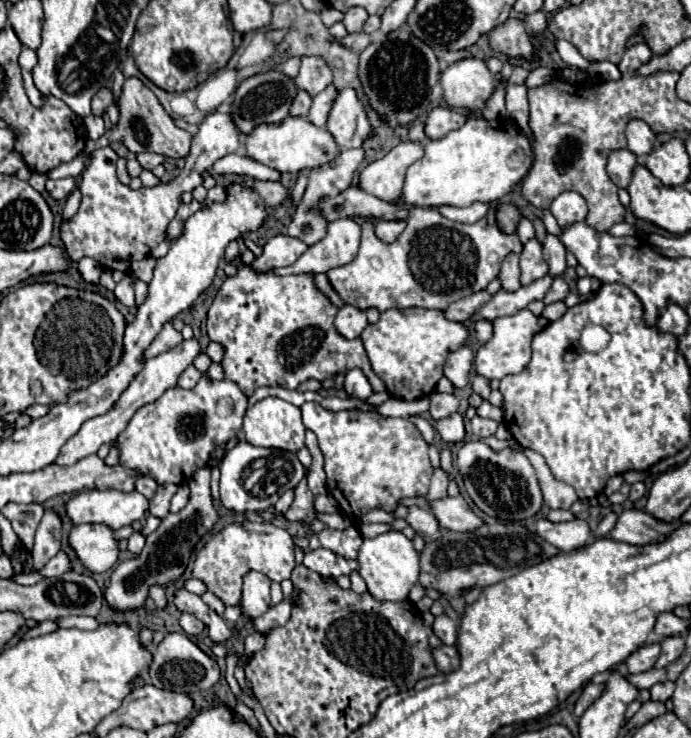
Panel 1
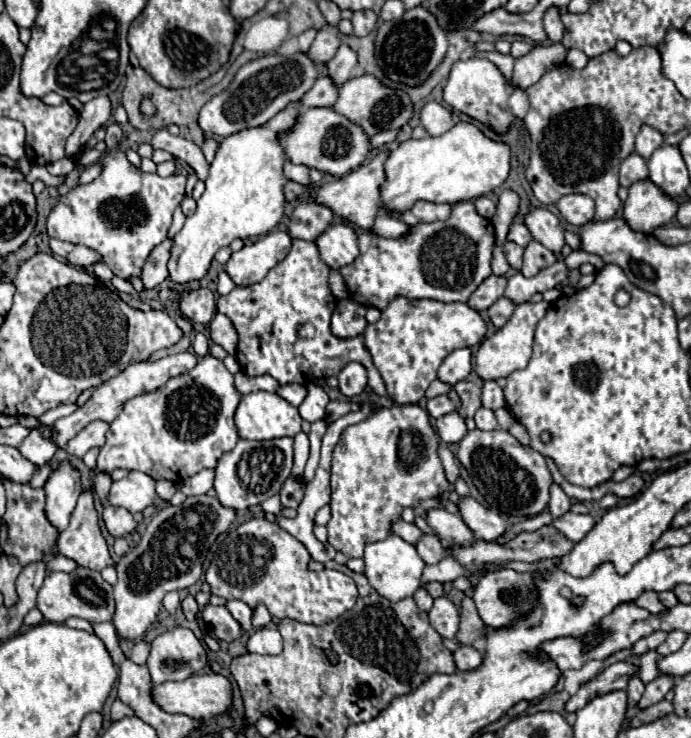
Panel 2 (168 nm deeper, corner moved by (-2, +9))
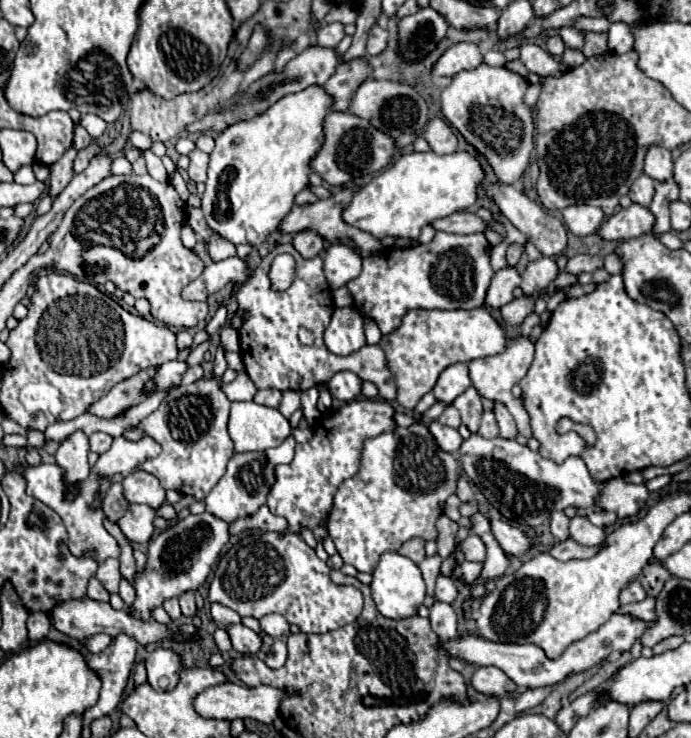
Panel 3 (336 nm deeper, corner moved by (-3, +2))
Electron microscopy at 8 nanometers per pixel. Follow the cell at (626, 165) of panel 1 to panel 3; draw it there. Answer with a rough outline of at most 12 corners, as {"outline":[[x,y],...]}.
{"outline":[[641,174],[629,190],[629,198],[649,206],[653,178]]}

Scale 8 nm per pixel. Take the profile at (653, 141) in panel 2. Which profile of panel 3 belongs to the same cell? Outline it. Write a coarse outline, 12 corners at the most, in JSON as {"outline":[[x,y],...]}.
{"outline":[[649,146],[645,174],[653,180],[673,178],[667,148]]}

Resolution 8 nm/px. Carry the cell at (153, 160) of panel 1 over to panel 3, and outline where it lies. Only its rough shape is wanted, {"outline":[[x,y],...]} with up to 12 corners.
{"outline":[[195,148],[189,154],[189,178],[205,182],[209,154]]}

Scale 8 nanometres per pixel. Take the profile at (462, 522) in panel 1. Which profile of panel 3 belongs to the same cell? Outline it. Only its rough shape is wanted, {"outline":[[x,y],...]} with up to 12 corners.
{"outline":[[491,520],[493,536],[505,554],[519,556],[531,540],[503,520]]}

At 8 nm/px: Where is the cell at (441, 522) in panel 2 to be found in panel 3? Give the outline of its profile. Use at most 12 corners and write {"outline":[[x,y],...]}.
{"outline":[[475,534],[459,540],[469,562],[485,560],[485,544]]}

